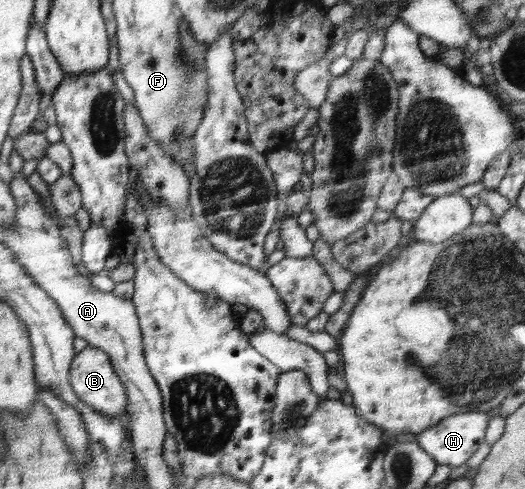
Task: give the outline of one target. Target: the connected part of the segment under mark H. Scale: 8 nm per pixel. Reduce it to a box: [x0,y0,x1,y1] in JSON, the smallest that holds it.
[416,411,489,468]

